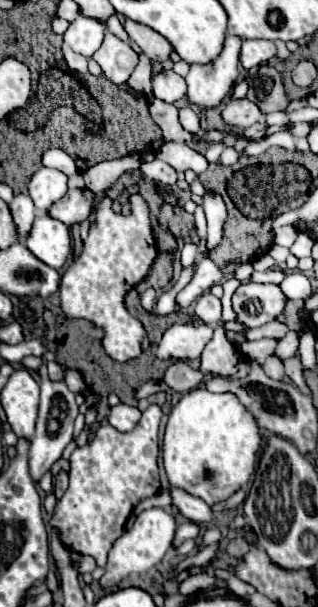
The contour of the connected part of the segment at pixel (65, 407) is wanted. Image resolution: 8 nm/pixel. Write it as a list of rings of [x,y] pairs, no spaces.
[[[43,370],[37,430],[35,430],[35,438],[31,438],[31,450],[29,450],[29,474],[33,482],[39,482],[43,474],[51,470],[51,466],[61,458],[65,446],[73,440],[73,422],[77,414],[79,408],[75,402],[75,394],[69,392],[65,382],[51,382]]]

